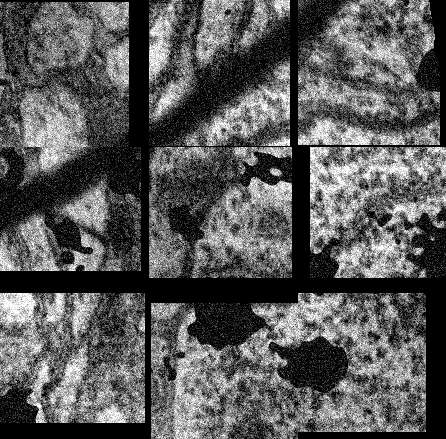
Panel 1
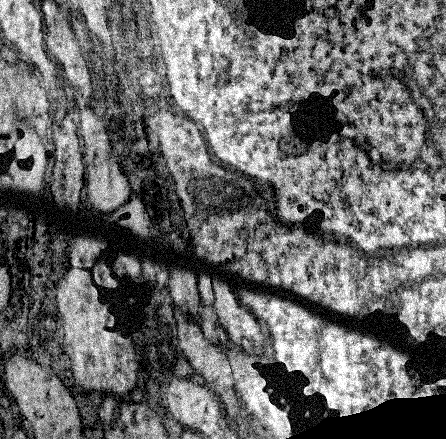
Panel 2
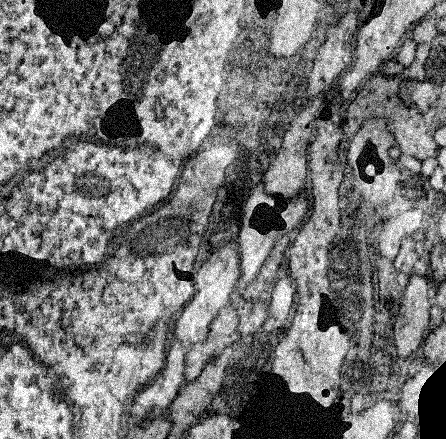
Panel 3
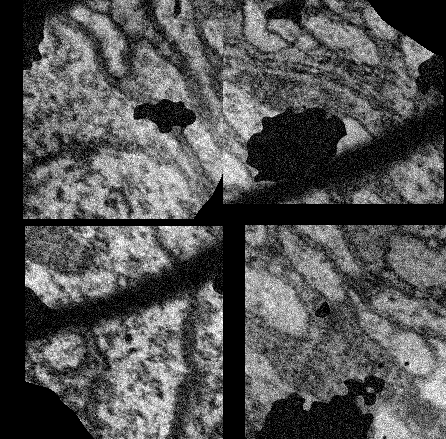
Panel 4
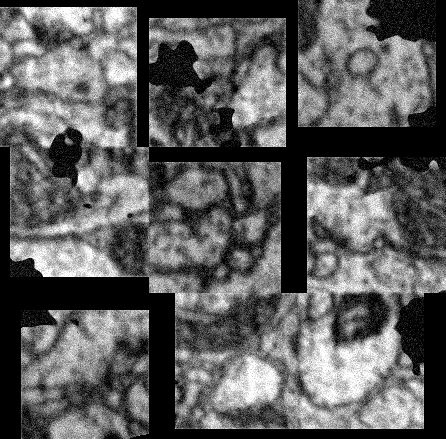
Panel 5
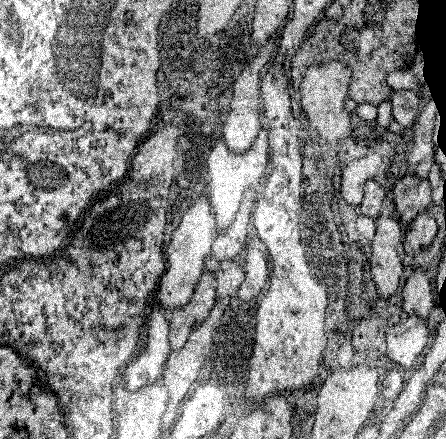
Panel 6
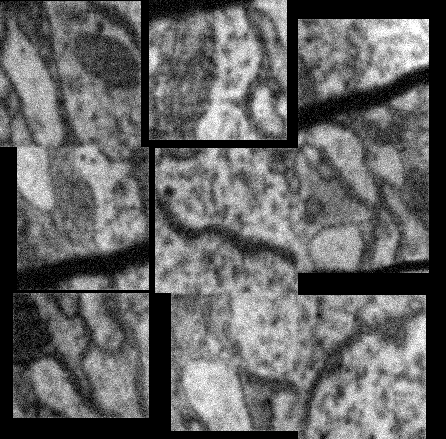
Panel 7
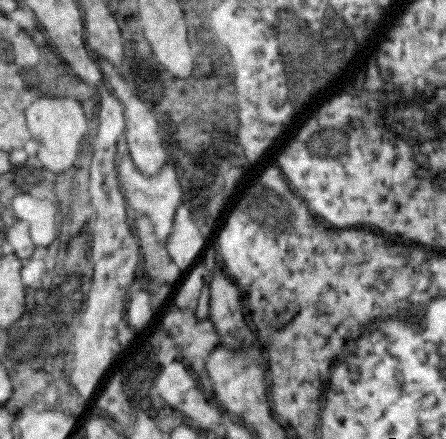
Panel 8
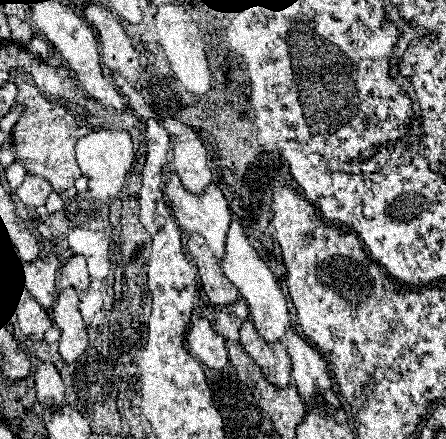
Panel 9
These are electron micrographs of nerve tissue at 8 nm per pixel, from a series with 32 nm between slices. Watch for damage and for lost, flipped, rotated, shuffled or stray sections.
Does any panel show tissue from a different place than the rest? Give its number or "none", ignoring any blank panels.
5

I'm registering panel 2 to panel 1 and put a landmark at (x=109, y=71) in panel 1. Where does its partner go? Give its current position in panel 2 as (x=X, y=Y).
(x=169, y=397)

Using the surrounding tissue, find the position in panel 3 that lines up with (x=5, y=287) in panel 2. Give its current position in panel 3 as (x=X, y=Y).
(x=399, y=335)

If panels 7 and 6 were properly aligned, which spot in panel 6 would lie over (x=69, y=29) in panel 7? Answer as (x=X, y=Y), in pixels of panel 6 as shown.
(x=149, y=198)

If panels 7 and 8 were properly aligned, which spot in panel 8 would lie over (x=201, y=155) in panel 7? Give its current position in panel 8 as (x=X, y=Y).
(x=342, y=159)

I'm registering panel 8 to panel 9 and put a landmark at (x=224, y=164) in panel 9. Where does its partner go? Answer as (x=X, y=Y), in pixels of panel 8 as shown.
(x=177, y=141)

